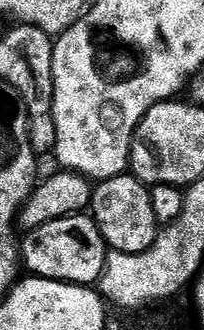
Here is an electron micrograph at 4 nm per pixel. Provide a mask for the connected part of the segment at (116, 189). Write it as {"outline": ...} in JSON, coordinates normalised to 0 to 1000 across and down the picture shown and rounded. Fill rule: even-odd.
{"outline":[[[608,527],[480,548],[475,570],[480,576],[446,585],[436,652],[446,670],[475,685],[475,697],[520,706],[534,718],[539,761],[662,773],[730,758],[765,718],[770,676],[750,648],[725,561],[686,552],[652,530]],[[485,570],[525,591],[510,606],[500,588],[485,585]]]}

